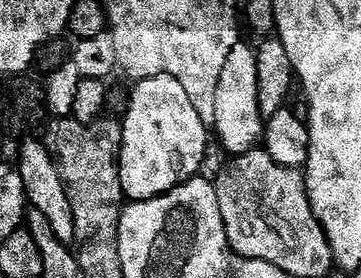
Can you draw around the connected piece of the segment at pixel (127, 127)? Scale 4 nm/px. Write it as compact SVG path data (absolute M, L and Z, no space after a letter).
M160 74L142 78L136 83L137 91L129 102L129 111L123 117L121 128L121 193L129 202L142 202L160 194L167 193L180 182L196 178L202 173L201 165L205 162L205 149L211 142L207 123L195 112L195 104L183 92L175 76Z

